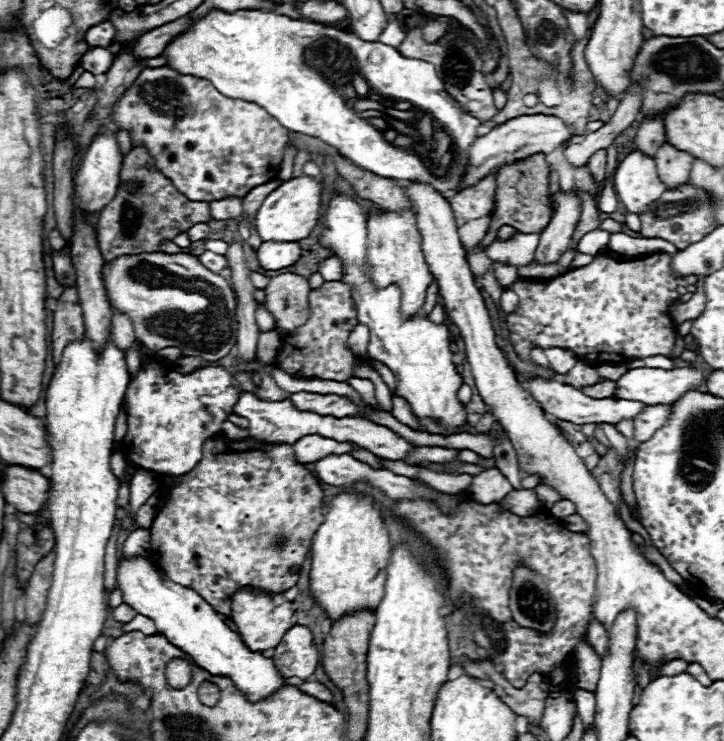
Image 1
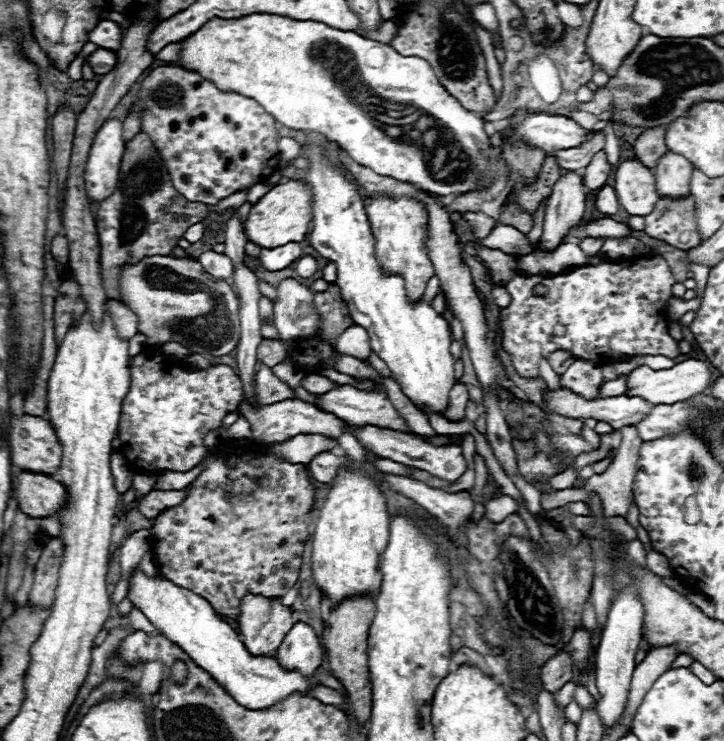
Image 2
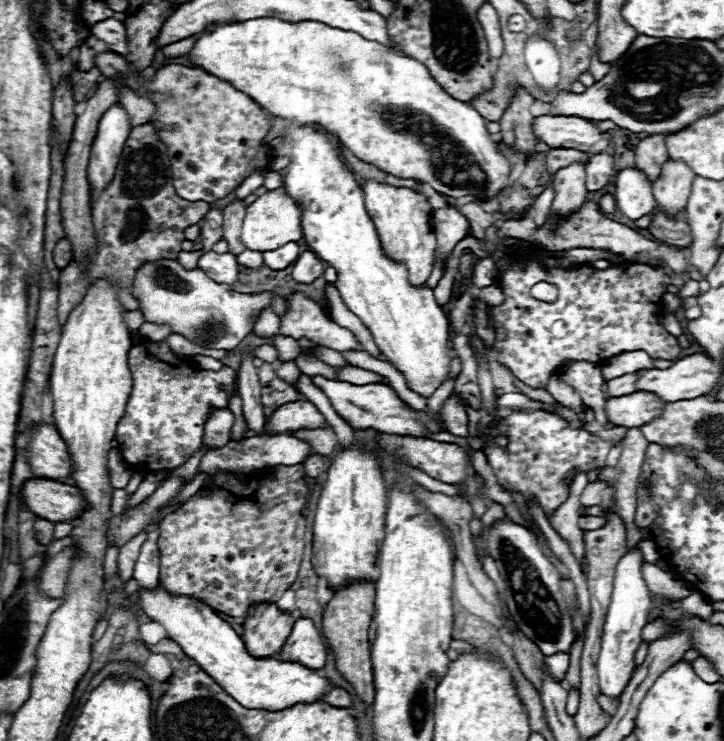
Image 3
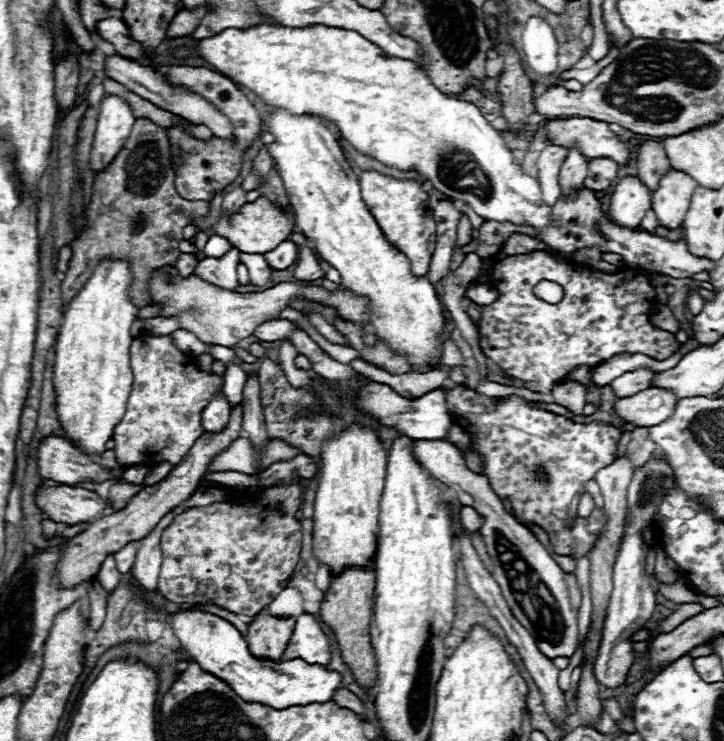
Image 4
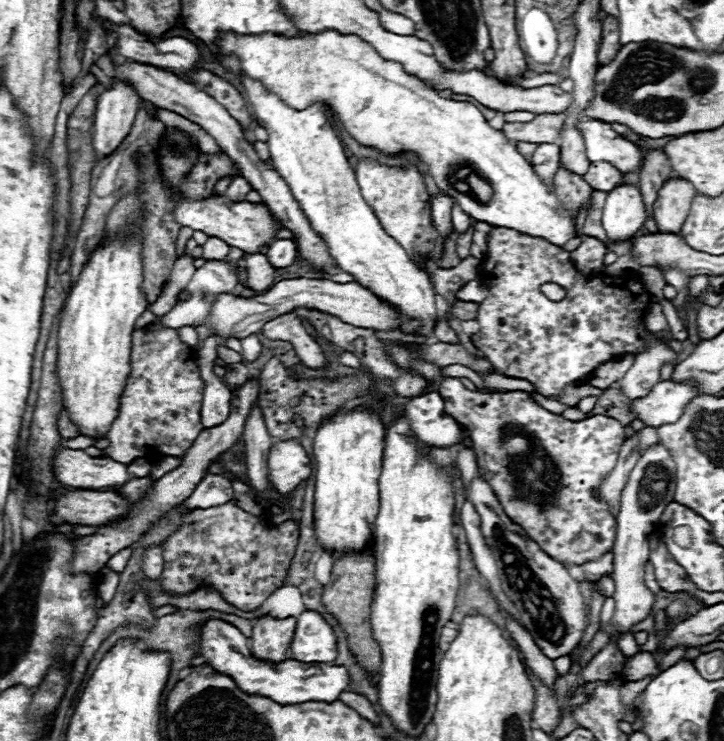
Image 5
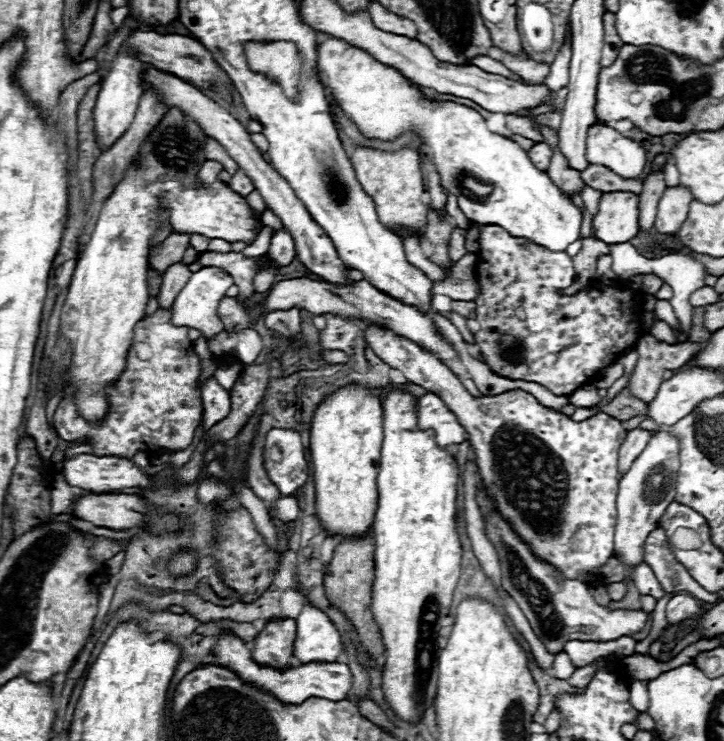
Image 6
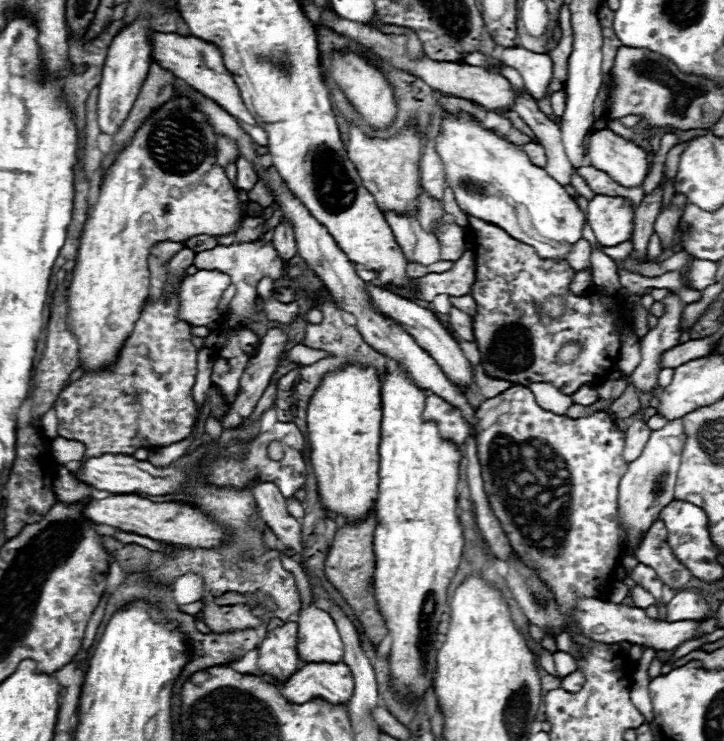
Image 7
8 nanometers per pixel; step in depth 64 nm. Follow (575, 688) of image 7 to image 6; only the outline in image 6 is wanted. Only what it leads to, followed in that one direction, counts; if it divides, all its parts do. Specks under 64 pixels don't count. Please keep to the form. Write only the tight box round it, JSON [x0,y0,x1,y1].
[568,664,594,690]

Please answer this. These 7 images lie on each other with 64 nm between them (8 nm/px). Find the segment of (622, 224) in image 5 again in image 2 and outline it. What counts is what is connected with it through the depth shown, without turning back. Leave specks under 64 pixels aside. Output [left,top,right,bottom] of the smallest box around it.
[614,158,658,216]

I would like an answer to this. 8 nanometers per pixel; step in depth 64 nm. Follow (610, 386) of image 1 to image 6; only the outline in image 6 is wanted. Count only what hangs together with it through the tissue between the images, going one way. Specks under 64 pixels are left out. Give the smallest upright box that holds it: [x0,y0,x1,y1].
[628,334,702,402]

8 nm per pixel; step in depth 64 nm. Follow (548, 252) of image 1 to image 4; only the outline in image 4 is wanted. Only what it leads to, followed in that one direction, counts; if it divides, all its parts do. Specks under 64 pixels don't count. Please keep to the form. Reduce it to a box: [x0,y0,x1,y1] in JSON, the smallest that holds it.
[560,146,588,192]

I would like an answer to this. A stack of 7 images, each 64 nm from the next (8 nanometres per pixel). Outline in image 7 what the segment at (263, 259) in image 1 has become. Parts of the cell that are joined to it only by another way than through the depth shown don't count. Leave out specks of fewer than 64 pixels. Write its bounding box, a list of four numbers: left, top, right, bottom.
[274,220,296,262]

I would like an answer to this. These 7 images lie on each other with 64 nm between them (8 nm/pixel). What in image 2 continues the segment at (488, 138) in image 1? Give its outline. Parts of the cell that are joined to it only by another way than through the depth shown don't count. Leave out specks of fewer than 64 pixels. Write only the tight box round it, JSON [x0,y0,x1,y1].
[520,114,594,154]

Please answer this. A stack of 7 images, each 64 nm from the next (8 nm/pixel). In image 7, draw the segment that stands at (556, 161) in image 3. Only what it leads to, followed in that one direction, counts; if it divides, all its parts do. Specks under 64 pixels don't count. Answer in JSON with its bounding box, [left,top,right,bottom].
[520,142,546,168]

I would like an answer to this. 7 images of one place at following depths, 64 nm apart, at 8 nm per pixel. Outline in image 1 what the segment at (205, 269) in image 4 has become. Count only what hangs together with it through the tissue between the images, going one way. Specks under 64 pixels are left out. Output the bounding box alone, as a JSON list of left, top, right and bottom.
[198,250,228,272]

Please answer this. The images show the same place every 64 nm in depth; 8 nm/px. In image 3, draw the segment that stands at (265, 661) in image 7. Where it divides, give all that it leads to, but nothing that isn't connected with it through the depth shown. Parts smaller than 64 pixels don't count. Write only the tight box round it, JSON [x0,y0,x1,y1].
[242,604,294,658]

